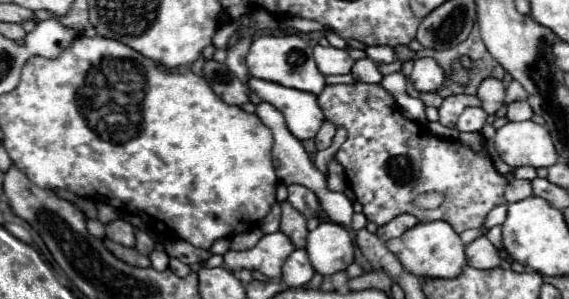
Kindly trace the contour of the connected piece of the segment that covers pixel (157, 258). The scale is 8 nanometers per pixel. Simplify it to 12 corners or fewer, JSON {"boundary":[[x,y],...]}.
{"boundary":[[160,249],[150,253],[152,267],[164,271],[168,267],[168,255]]}

